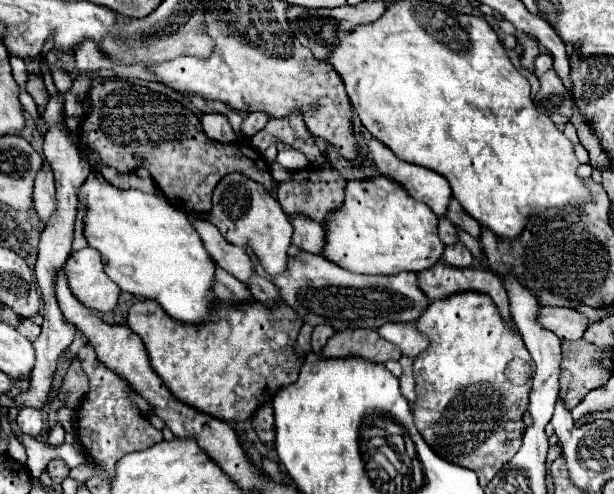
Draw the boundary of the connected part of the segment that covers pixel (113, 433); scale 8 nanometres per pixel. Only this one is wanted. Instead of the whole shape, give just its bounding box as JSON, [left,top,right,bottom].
[75,344,163,476]

